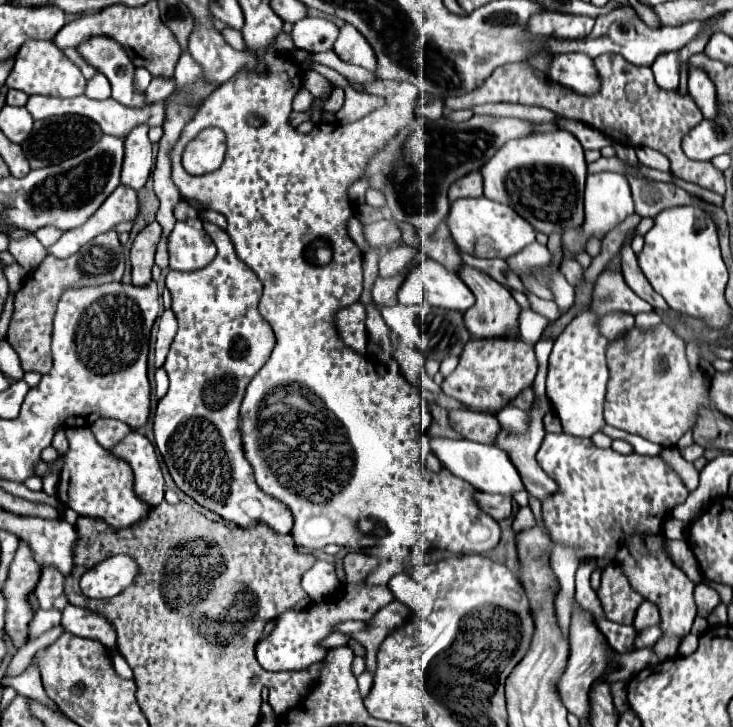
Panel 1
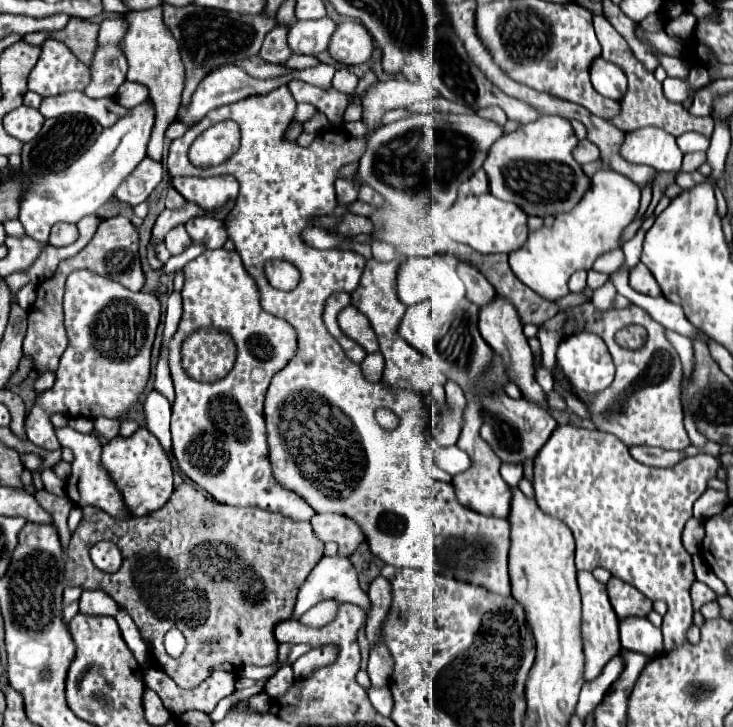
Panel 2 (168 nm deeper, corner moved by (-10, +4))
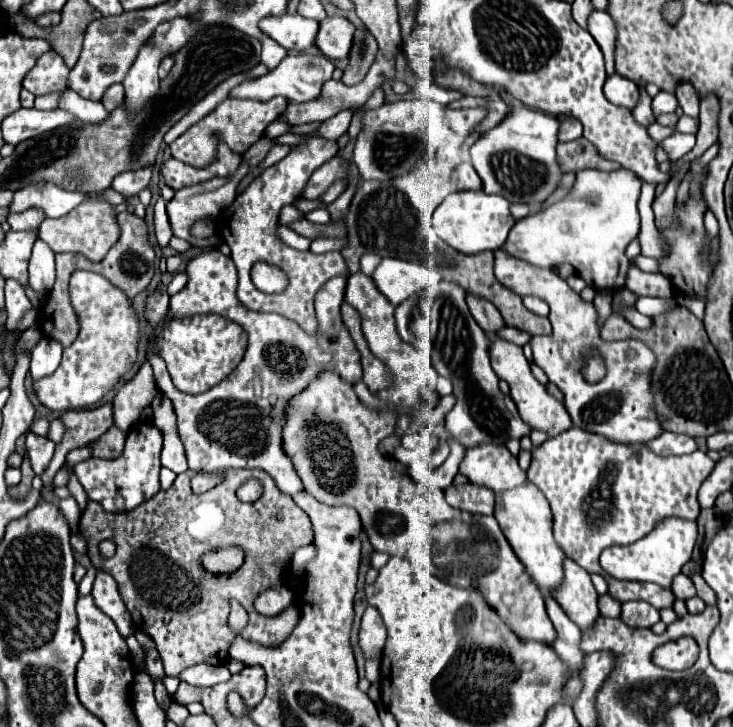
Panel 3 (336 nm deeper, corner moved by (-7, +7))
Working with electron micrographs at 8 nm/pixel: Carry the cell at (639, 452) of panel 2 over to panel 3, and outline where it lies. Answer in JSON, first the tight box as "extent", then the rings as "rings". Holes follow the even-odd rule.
{"extent":[647,431,697,457],"rings":[[[665,431],[663,437],[657,437],[657,441],[649,441],[647,447],[653,453],[661,455],[661,457],[687,455],[687,453],[693,453],[697,449],[693,437],[689,437],[689,435],[677,435],[677,433],[669,433],[669,431]]]}

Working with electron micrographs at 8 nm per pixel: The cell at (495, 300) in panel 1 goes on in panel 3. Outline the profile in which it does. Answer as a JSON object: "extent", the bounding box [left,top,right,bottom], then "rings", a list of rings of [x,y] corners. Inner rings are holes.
{"extent":[487,333,571,437],"rings":[[[487,333],[489,337],[489,355],[491,355],[491,367],[493,371],[499,375],[499,379],[505,379],[511,387],[511,399],[515,401],[517,409],[521,411],[521,417],[525,417],[525,421],[529,421],[529,425],[533,425],[533,429],[543,429],[547,431],[549,437],[559,435],[561,431],[567,431],[571,427],[571,417],[565,409],[565,405],[561,401],[557,401],[555,397],[551,397],[545,389],[545,385],[541,385],[529,367],[529,361],[523,355],[523,349],[511,341],[501,339],[497,333]]]}

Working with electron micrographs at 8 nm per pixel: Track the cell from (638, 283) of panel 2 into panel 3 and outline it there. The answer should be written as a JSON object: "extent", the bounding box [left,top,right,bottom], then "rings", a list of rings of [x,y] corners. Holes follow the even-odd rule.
{"extent":[627,267,673,297],"rings":[[[629,267],[627,271],[627,289],[633,289],[639,297],[671,297],[673,285],[669,285],[667,277],[661,277],[661,273],[645,273],[637,267]]]}

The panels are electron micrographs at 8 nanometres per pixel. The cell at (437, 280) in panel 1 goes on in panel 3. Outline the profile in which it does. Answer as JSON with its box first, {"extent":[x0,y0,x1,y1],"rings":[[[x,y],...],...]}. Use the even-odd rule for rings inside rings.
{"extent":[371,257,441,305],"rings":[[[385,257],[371,277],[377,289],[393,305],[399,305],[401,301],[409,299],[413,293],[419,293],[425,287],[429,287],[433,277],[441,279],[441,273],[437,271],[437,265],[425,265],[425,263]]]}

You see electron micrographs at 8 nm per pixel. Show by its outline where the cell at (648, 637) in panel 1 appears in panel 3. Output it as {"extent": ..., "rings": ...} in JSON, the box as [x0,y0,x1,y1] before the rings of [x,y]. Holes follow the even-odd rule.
{"extent":[621,601,659,627],"rings":[[[627,601],[623,603],[621,619],[633,627],[651,627],[659,621],[659,611],[645,601]]]}

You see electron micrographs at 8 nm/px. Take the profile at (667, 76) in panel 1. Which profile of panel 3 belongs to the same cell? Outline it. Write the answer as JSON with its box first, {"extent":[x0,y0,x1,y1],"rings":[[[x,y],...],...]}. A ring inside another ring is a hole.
{"extent":[651,91,677,113],"rings":[[[659,91],[655,97],[653,97],[653,103],[651,103],[651,109],[653,113],[673,113],[677,109],[677,97],[669,91]]]}

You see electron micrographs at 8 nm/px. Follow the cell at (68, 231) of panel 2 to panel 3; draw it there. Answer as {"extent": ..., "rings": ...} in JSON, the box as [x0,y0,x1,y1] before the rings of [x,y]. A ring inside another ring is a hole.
{"extent":[39,199,119,261],"rings":[[[93,199],[83,201],[61,219],[45,219],[39,227],[39,239],[43,239],[55,253],[61,251],[83,253],[91,261],[99,261],[99,257],[105,257],[105,253],[111,249],[117,237],[119,227],[115,223],[115,211],[107,201],[93,201]]]}

